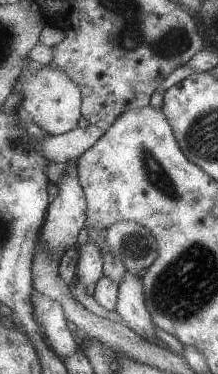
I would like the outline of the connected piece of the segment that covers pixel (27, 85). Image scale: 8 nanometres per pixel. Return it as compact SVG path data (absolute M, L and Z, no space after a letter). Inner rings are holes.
M50 64L43 65L39 69L23 73L17 87L23 93L20 106L24 114L47 134L61 135L80 125L84 95L81 87L65 71L57 71Z

